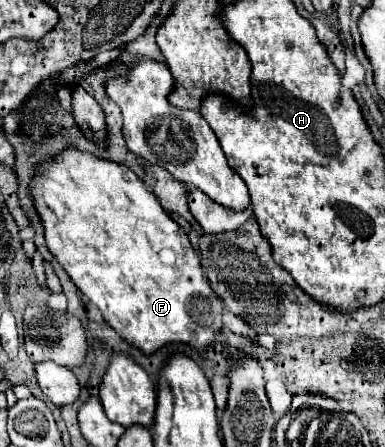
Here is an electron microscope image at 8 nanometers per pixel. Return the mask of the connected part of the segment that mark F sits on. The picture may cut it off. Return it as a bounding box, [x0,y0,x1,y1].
[30,146,222,354]

